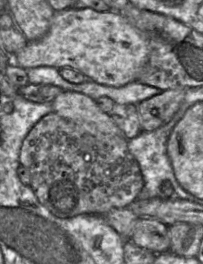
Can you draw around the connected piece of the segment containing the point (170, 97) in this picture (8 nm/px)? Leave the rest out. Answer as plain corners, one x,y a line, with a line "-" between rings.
186,89
164,90
158,95
135,104
143,131
154,131
167,124
179,110

